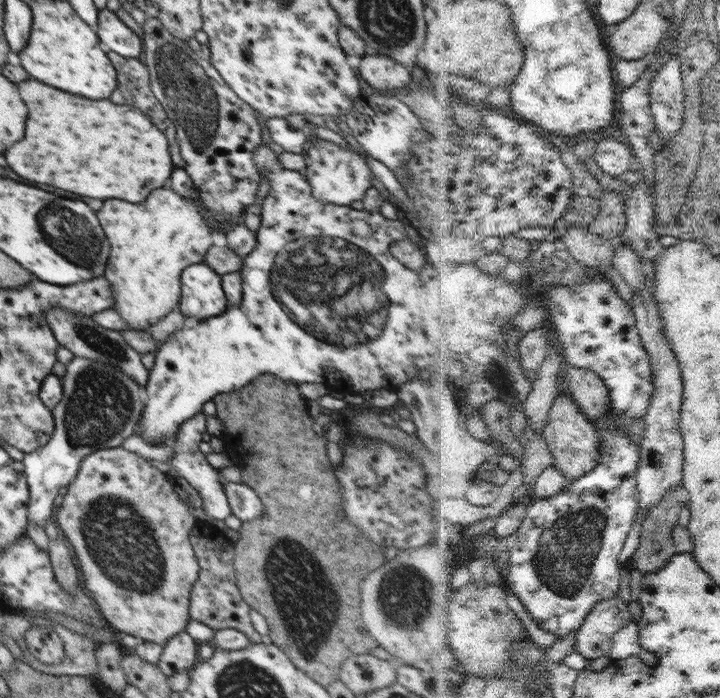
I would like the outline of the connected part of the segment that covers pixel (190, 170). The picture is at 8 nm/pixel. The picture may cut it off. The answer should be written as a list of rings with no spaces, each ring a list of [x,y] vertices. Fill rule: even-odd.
[[[147,17],[141,28],[141,40],[144,44],[143,63],[149,71],[151,90],[176,127],[180,154],[186,161],[186,172],[194,180],[201,200],[214,213],[218,232],[226,234],[233,226],[242,222],[247,206],[254,203],[258,194],[261,176],[252,155],[264,144],[264,133],[256,121],[255,110],[232,91],[208,58],[194,53],[187,42],[176,39],[160,20]]]

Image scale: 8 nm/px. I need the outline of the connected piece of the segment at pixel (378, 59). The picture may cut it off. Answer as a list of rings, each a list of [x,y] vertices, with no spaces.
[[[369,52],[361,58],[360,76],[374,89],[394,90],[410,82],[408,66],[394,59],[394,55],[376,55]]]

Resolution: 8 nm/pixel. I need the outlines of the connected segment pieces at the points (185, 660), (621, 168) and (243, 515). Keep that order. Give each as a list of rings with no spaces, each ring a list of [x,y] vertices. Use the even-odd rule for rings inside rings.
[[[185,631],[180,632],[165,644],[157,665],[167,677],[188,671],[199,661],[197,650],[196,641]]]
[[[602,139],[597,144],[597,152],[594,155],[597,164],[606,173],[614,177],[624,176],[630,172],[632,163],[636,159],[631,145],[624,144],[620,140]]]
[[[226,481],[223,484],[223,491],[232,514],[240,521],[256,521],[264,516],[264,504],[256,496],[256,491],[246,486],[246,483]]]

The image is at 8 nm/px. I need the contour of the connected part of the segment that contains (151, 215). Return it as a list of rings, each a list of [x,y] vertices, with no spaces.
[[[166,188],[154,190],[144,200],[144,204],[130,204],[116,198],[106,200],[102,210],[98,210],[96,214],[112,244],[104,271],[105,279],[112,287],[113,300],[116,300],[111,308],[124,319],[127,326],[124,329],[144,331],[178,307],[182,271],[192,264],[204,263],[205,254],[212,246],[211,229],[191,200],[176,196]]]

